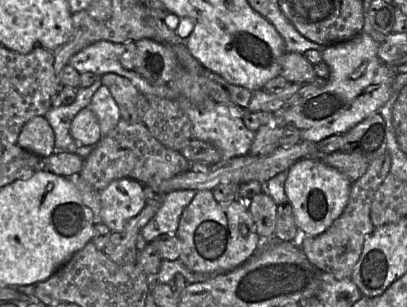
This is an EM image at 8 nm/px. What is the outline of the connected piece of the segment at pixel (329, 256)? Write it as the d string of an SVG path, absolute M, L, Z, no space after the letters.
M387 151L371 161L367 171L353 182L343 213L328 229L317 236L300 236L297 243L317 270L332 274L337 279L351 278L354 266L362 254L364 243L375 229L370 216L374 195L390 173L391 156Z

